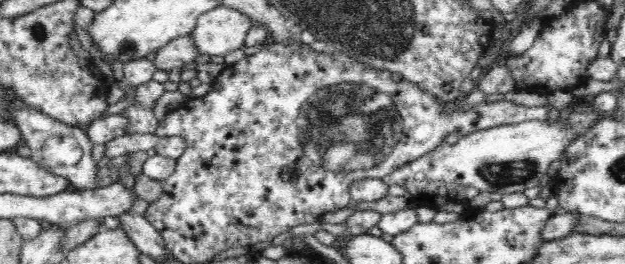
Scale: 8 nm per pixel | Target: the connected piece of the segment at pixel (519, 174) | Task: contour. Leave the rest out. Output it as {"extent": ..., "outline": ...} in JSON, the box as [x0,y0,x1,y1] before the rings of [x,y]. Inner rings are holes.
{"extent":[382,103,602,210],"outline":[[[584,103],[571,108],[567,118],[571,124],[569,129],[563,128],[558,120],[549,125],[547,118],[466,134],[454,144],[436,146],[434,151],[400,166],[382,180],[389,187],[399,185],[406,188],[411,206],[427,206],[436,210],[439,206],[455,202],[457,192],[467,186],[473,186],[481,193],[497,192],[502,196],[523,193],[528,188],[539,186],[542,178],[547,177],[549,164],[560,160],[565,149],[602,116],[592,104]],[[574,131],[579,134],[577,137],[573,137]]]}

